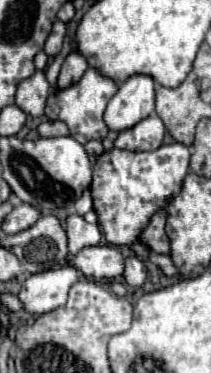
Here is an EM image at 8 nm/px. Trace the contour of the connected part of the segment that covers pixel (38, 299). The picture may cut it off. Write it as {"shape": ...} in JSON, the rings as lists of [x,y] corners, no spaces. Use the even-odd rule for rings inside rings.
{"shape":[[[72,266],[46,270],[32,274],[24,280],[18,298],[28,314],[46,314],[66,304],[70,286],[78,280],[78,272]]]}

